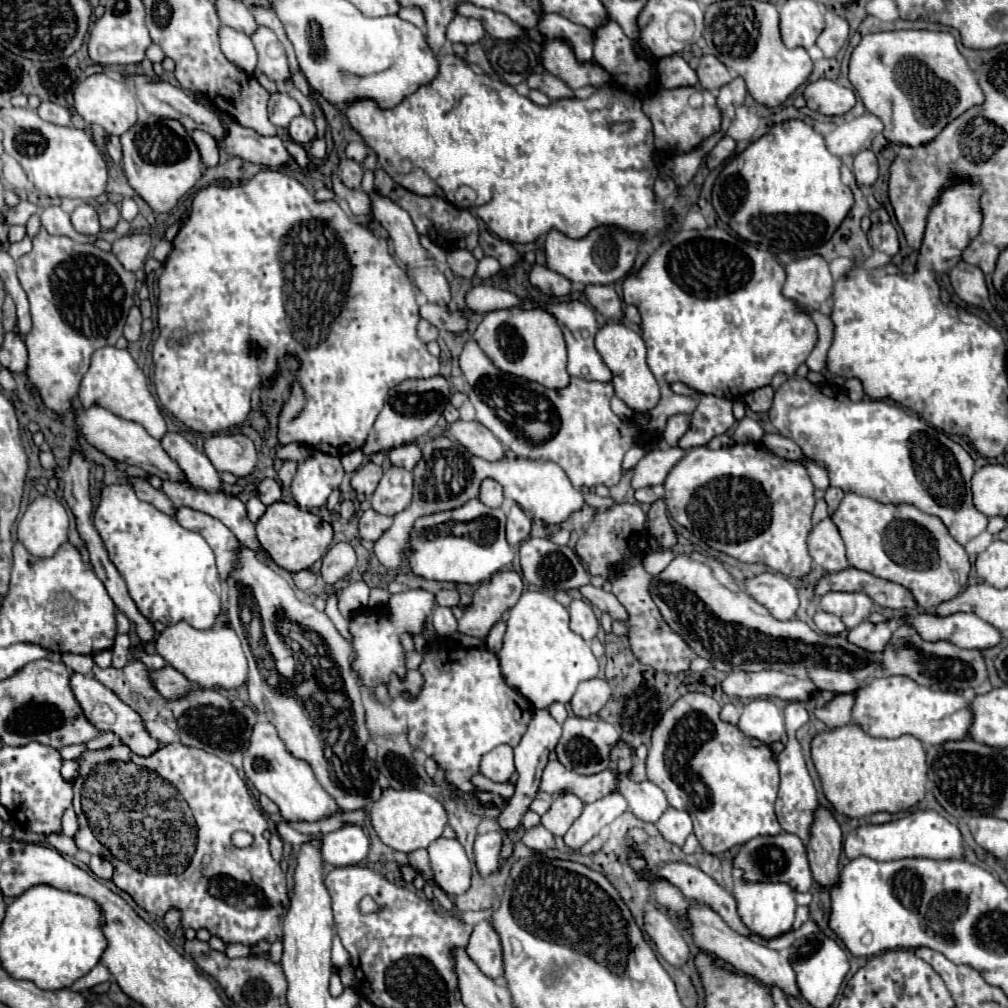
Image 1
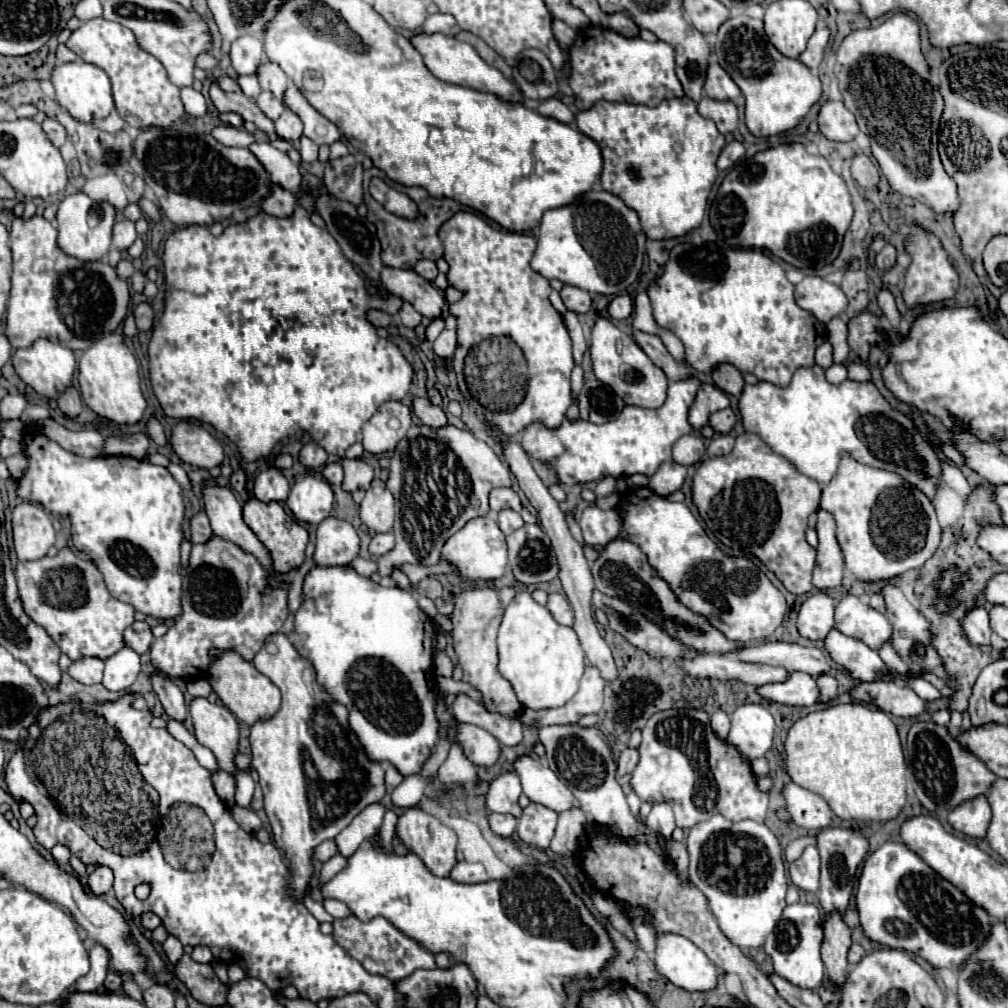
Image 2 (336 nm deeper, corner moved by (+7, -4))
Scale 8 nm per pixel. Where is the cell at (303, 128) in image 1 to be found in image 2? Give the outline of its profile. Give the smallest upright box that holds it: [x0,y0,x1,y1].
[274,107,302,143]

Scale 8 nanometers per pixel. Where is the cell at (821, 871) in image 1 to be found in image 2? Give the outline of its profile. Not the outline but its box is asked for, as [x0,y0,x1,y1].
[822,915,852,989]

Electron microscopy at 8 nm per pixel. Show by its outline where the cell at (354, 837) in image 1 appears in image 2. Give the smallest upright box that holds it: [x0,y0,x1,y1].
[312,841,338,863]

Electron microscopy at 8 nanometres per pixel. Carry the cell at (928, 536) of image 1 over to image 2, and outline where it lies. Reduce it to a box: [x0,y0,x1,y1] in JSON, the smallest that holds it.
[820,453,940,581]

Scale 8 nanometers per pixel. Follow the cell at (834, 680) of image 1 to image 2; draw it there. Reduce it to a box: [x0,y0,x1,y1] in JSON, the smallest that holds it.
[852,681,928,717]

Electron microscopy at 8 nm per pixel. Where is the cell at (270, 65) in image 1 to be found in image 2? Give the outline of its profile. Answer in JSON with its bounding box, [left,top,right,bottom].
[284,85,342,145]

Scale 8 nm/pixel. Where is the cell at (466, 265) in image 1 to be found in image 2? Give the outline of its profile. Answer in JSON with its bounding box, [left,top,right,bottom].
[414,259,438,281]

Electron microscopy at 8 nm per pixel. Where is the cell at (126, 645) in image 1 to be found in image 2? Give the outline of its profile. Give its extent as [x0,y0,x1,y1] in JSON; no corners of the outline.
[124,621,154,653]

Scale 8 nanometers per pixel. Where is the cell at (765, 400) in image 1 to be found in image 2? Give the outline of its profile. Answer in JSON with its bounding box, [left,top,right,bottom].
[712,363,744,397]

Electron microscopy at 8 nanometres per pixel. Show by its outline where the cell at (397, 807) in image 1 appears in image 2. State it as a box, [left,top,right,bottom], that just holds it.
[396,807,458,877]

